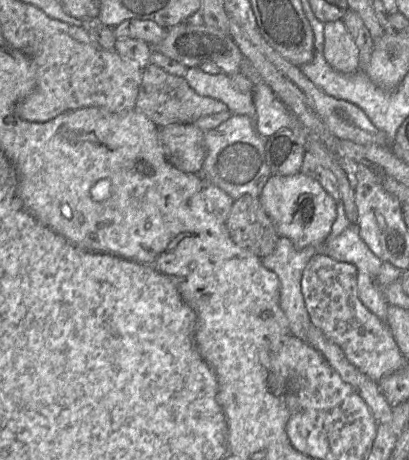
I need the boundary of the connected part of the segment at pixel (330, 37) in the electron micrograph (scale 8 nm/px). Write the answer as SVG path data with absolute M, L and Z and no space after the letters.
M343 20L324 23L324 57L328 64L343 74L360 69L359 51Z

